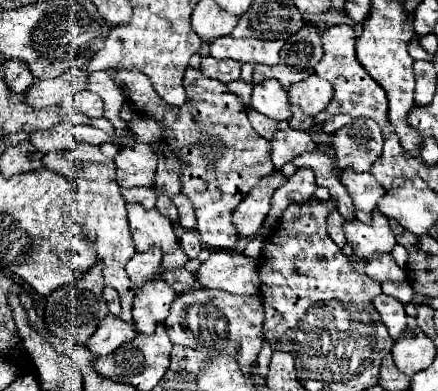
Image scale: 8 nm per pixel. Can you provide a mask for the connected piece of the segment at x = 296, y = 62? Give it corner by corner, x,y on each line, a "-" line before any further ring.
305,24
295,36
291,36
291,40
287,40
287,46
281,48
281,60
277,66
255,66
253,82
257,84
261,80
275,78
283,88
289,90
291,84
297,84
313,74
315,64
323,58
321,50
319,30

